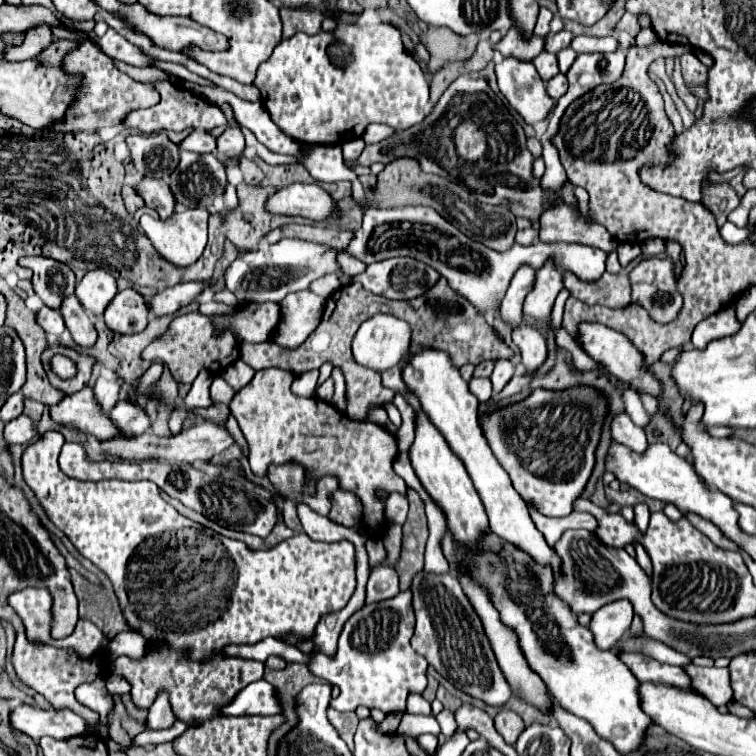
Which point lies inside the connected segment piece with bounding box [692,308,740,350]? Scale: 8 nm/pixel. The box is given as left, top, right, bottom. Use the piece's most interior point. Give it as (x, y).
(724, 323)

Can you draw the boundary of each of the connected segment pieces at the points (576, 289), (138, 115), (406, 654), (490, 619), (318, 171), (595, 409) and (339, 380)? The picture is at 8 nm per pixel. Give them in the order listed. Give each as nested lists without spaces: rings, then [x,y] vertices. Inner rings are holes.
[[[571,272],[563,273],[564,287],[574,298],[582,300],[584,304],[600,304],[606,308],[624,308],[632,302],[630,298],[630,282],[626,272],[610,274],[606,272],[596,282],[583,282]]]
[[[156,82],[154,84],[162,96],[160,104],[156,104],[148,110],[138,110],[128,114],[128,118],[124,120],[126,126],[138,128],[144,134],[154,134],[160,130],[174,130],[174,132],[182,132],[182,130],[196,130],[196,128],[204,128],[204,130],[212,130],[216,126],[224,126],[228,120],[222,114],[222,110],[218,106],[212,106],[210,102],[204,102],[204,98],[184,90],[182,86],[172,86],[170,82]]]
[[[410,590],[400,592],[386,602],[366,604],[352,614],[344,624],[334,658],[314,652],[312,662],[308,664],[316,676],[340,688],[340,696],[332,700],[330,706],[338,712],[350,712],[356,710],[356,706],[378,708],[386,714],[404,710],[408,694],[422,694],[426,688],[428,662],[412,650],[412,634],[414,610]]]
[[[460,570],[458,580],[460,580],[462,588],[464,588],[464,594],[470,598],[472,606],[476,608],[476,612],[478,612],[478,616],[480,616],[482,624],[484,624],[486,636],[490,638],[492,650],[494,650],[494,654],[496,654],[496,660],[498,660],[498,664],[500,664],[500,668],[502,668],[502,672],[504,672],[506,680],[510,682],[512,692],[514,692],[518,698],[526,700],[528,704],[538,706],[542,712],[546,712],[546,714],[548,714],[548,702],[550,702],[550,698],[548,698],[548,690],[546,690],[544,682],[542,682],[542,680],[540,680],[540,678],[538,678],[538,676],[528,668],[528,662],[524,662],[524,654],[520,652],[520,646],[518,646],[518,638],[516,638],[516,634],[512,634],[512,630],[500,622],[496,608],[494,608],[494,606],[492,606],[492,602],[488,600],[488,592],[486,592],[482,586],[478,586],[476,582],[472,582],[472,580],[464,574],[464,570]]]
[[[328,144],[328,146],[314,146],[302,160],[306,170],[316,178],[318,182],[340,182],[348,180],[352,184],[352,196],[364,204],[364,188],[358,180],[358,176],[346,168],[344,158],[342,158],[342,148],[338,144]]]
[[[592,386],[568,390],[536,388],[526,400],[484,414],[482,430],[522,500],[534,504],[544,516],[560,518],[574,510],[574,502],[590,480],[606,414],[608,400],[604,392]]]
[[[334,370],[332,372],[332,380],[336,384],[336,392],[334,392],[334,398],[332,398],[332,406],[336,406],[340,412],[346,412],[348,400],[346,400],[346,382],[344,382],[342,372],[340,370]]]

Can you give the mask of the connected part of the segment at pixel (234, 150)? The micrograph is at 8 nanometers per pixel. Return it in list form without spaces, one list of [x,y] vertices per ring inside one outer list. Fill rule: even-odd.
[[[230,126],[222,136],[218,136],[218,152],[226,158],[240,158],[244,152],[244,136],[240,128]]]

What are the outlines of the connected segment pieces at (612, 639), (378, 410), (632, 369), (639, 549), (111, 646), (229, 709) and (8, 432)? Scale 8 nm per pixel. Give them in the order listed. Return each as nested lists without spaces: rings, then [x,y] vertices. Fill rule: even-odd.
[[[618,600],[602,606],[592,614],[590,630],[596,638],[596,646],[602,650],[612,650],[614,644],[624,636],[632,624],[632,604],[628,600]]]
[[[370,406],[370,412],[368,412],[368,418],[366,420],[372,422],[372,424],[378,424],[378,426],[388,428],[388,432],[392,432],[394,436],[398,432],[398,428],[390,422],[390,418],[388,418],[388,414],[386,414],[386,410],[382,406]]]
[[[582,322],[578,326],[578,342],[582,346],[582,350],[598,364],[602,364],[606,370],[610,370],[610,374],[614,374],[616,378],[620,378],[622,382],[626,382],[630,388],[634,388],[636,392],[646,392],[652,394],[654,398],[660,398],[662,394],[662,384],[658,382],[658,378],[644,366],[644,354],[640,354],[640,350],[636,350],[636,346],[632,346],[632,342],[616,332],[610,330],[604,324],[592,324],[592,322]]]
[[[635,542],[633,546],[636,552],[636,561],[646,572],[646,574],[651,578],[653,573],[653,567],[648,554],[646,553],[646,551],[644,550],[641,544],[638,544],[637,542]]]
[[[122,632],[114,640],[110,640],[107,646],[108,661],[114,660],[116,656],[122,656],[122,654],[126,654],[132,659],[139,659],[144,656],[146,646],[148,646],[148,640],[142,638],[142,634]]]
[[[258,680],[248,684],[244,690],[236,694],[236,698],[220,710],[222,716],[268,716],[268,714],[280,714],[280,702],[276,698],[274,686],[270,686],[266,680]],[[244,708],[250,708],[250,712],[244,712]]]
[[[18,416],[16,420],[8,422],[4,428],[4,438],[8,444],[30,444],[36,438],[36,424],[26,416]]]

